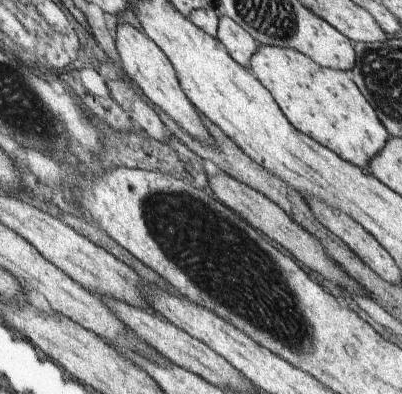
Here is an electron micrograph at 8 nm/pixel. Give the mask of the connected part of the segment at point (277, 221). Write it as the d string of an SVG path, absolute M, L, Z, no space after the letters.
M209 173L207 174L207 178L208 186L217 195L217 198L220 198L221 202L225 203L225 206L236 211L241 218L245 218L247 222L251 223L263 234L269 236L269 238L273 237L275 242L278 242L283 248L289 250L301 264L305 264L313 273L318 273L321 277L334 282L342 288L351 287L360 294L368 296L364 292L363 286L357 284L354 278L351 278L346 272L341 270L338 264L335 264L334 259L325 252L321 243L314 236L311 236L299 223L296 223L280 206L277 206L269 198L263 196L263 194L252 189L250 186L235 180L235 178L227 173Z

